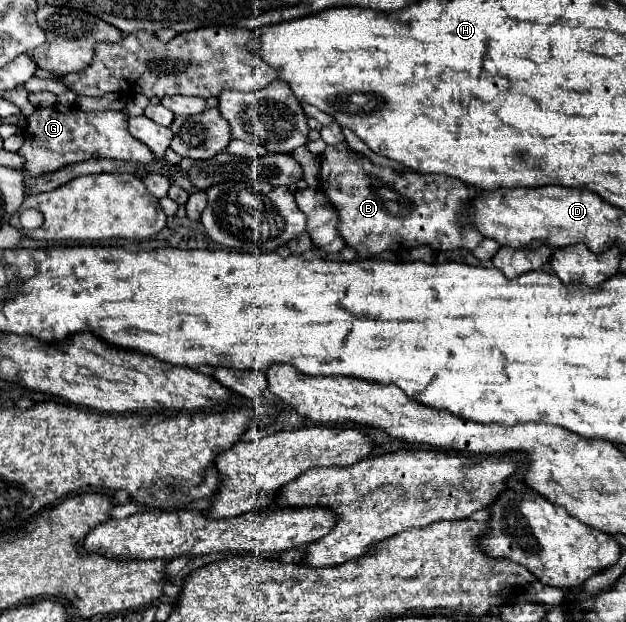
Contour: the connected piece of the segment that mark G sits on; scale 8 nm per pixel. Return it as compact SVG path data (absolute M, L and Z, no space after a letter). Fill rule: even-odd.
M61 104L49 108L37 108L29 118L23 130L25 144L19 154L27 160L25 168L31 176L41 176L55 172L67 164L91 160L91 158L109 158L121 162L139 162L151 164L153 154L143 142L131 138L127 130L125 112L81 112L79 108L65 108Z

